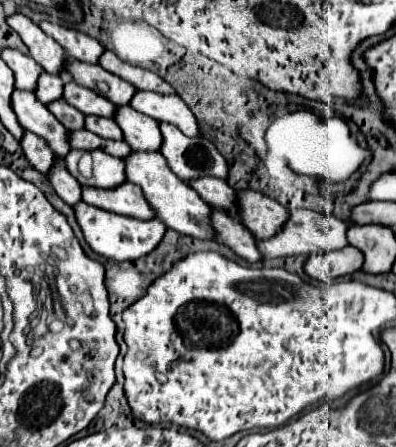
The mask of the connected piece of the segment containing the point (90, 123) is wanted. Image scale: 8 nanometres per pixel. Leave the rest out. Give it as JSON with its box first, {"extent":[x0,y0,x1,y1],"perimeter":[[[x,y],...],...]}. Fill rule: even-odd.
{"extent":[85,115,123,139],"perimeter":[[[87,115],[85,117],[85,129],[89,129],[91,133],[103,137],[103,139],[123,139],[121,137],[121,129],[113,119],[103,119],[97,115]]]}

